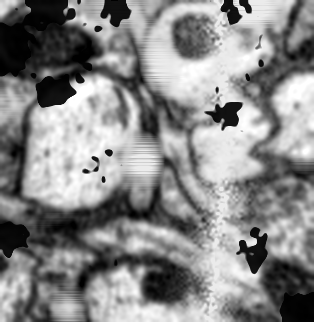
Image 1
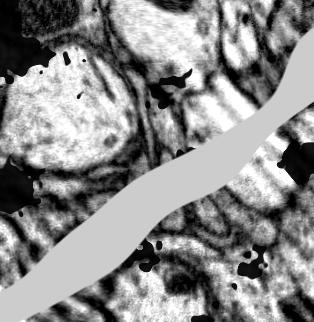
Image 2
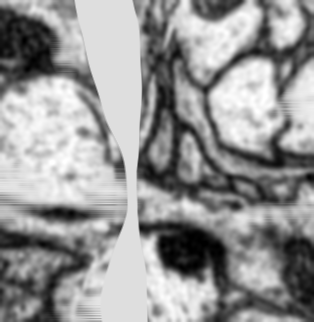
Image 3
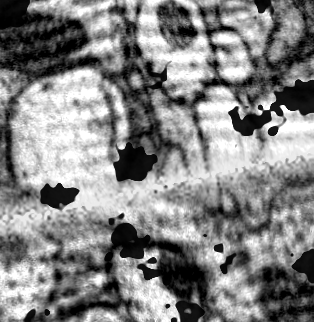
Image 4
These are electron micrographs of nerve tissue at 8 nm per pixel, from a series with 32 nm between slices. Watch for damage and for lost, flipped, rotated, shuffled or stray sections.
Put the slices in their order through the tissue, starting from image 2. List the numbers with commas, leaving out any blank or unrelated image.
2, 1, 4, 3

